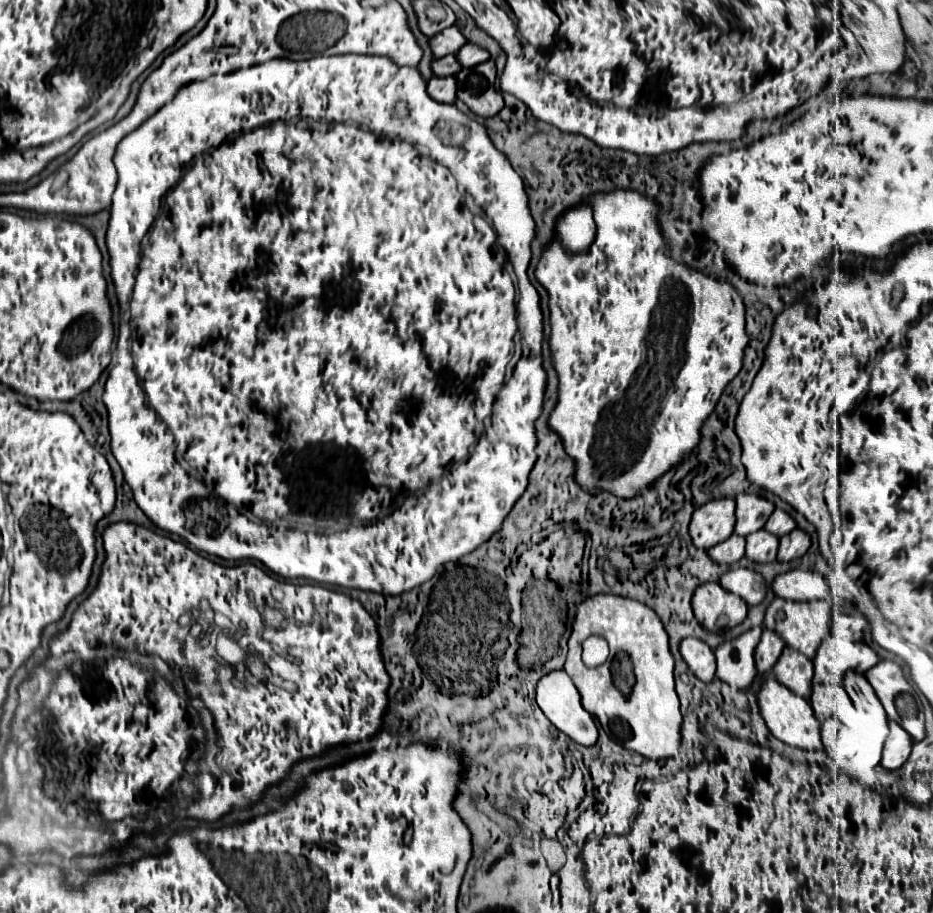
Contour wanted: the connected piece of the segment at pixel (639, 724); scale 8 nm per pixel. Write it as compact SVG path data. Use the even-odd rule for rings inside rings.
M597 594L579 604L569 638L565 672L577 686L583 708L595 714L603 726L607 726L607 734L623 748L633 750L649 760L673 758L681 746L683 714L679 710L679 698L673 682L673 662L675 660L669 650L669 638L663 630L663 622L649 606L615 594ZM587 636L603 636L611 648L609 660L597 668L587 668L581 660L581 644ZM617 652L625 652L635 668L637 682L631 698L621 696L611 680L609 666Z

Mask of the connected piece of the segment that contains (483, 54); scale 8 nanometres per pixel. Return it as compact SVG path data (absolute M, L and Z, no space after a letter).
M465 44L461 50L459 50L459 62L461 66L465 68L471 68L471 66L477 66L481 62L487 62L491 58L491 54L487 54L487 50L483 50L481 46L473 46L473 44Z

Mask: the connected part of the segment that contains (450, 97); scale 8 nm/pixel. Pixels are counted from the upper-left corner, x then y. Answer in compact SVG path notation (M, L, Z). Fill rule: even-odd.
M433 76L429 82L427 82L427 92L433 100L437 102L443 102L443 104L453 104L457 100L457 80L453 76L447 76L447 78L439 78L439 76Z

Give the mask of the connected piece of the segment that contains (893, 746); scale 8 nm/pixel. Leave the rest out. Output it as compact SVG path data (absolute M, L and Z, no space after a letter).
M889 722L889 726L891 726L891 734L883 748L881 766L887 770L897 770L899 766L903 766L903 762L907 762L907 754L911 754L911 746L915 742L907 734L907 730L903 730L903 726L899 726L897 722Z

